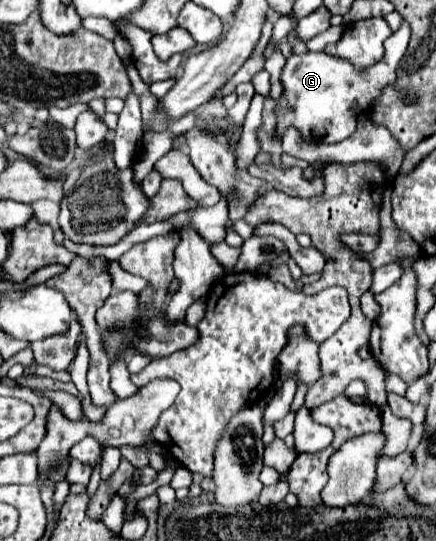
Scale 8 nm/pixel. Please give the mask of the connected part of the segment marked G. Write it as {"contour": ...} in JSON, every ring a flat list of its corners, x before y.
{"contour":[[403,21,401,27,385,41,385,57,367,69,355,69,347,59,327,53,307,51,303,55,291,55,281,71,283,95,275,107,275,137,281,139,287,127,295,127,305,143,339,143,353,135,357,127,357,111,371,109,383,89,395,83,397,65,407,51,409,35,409,23]]}

